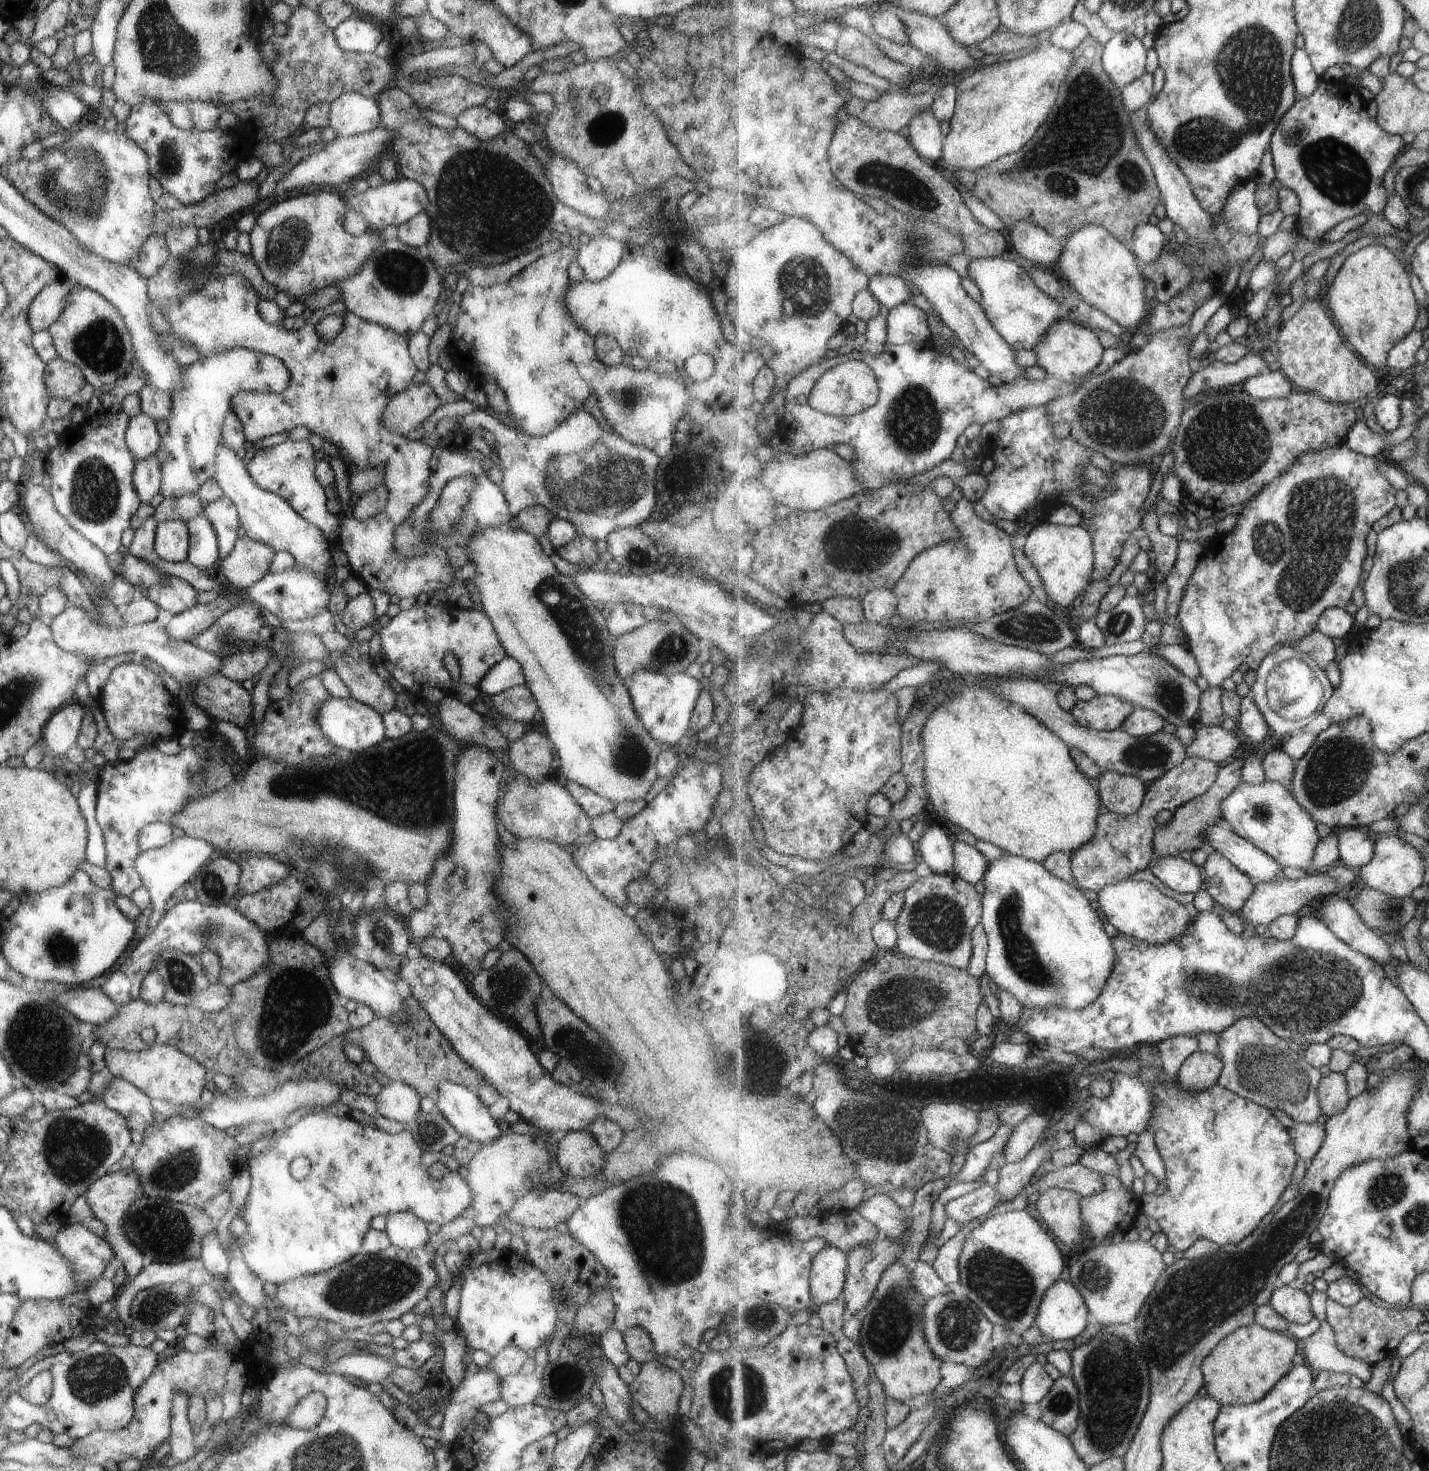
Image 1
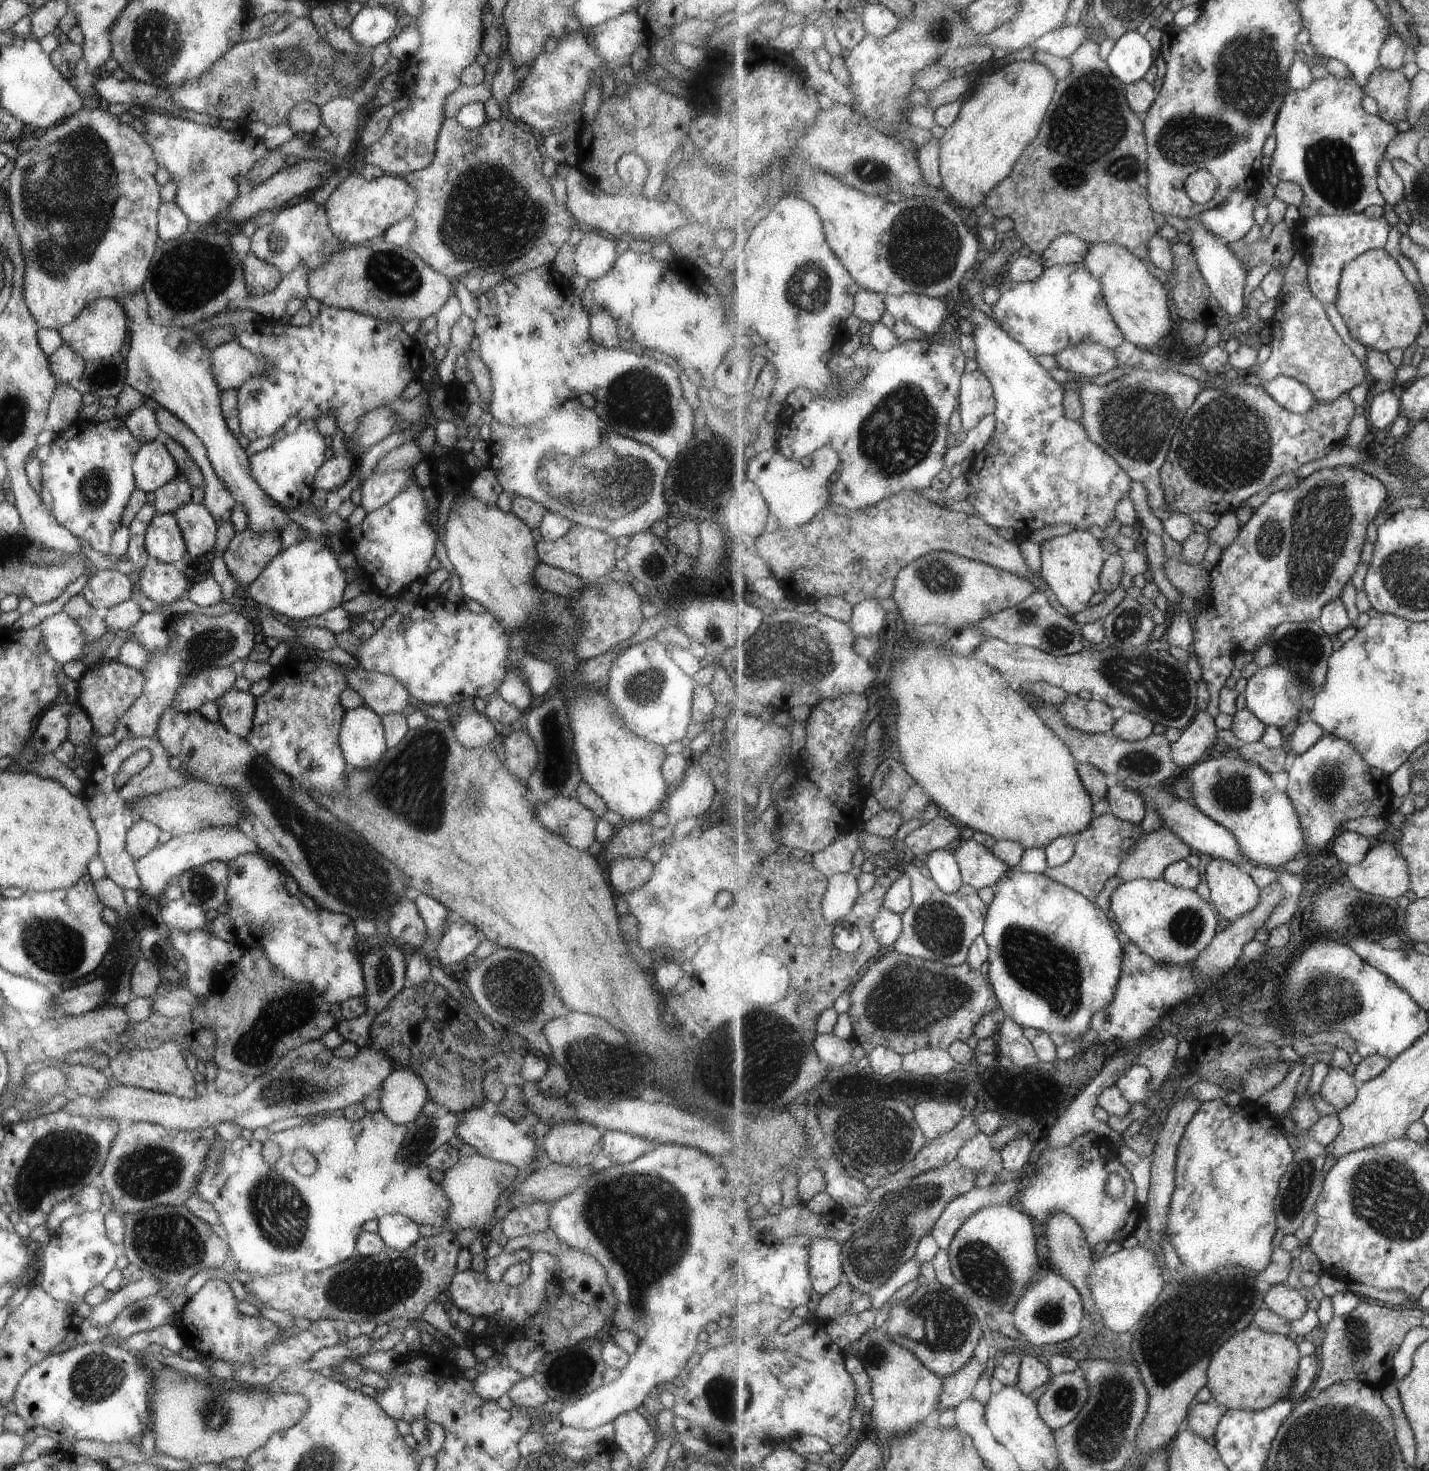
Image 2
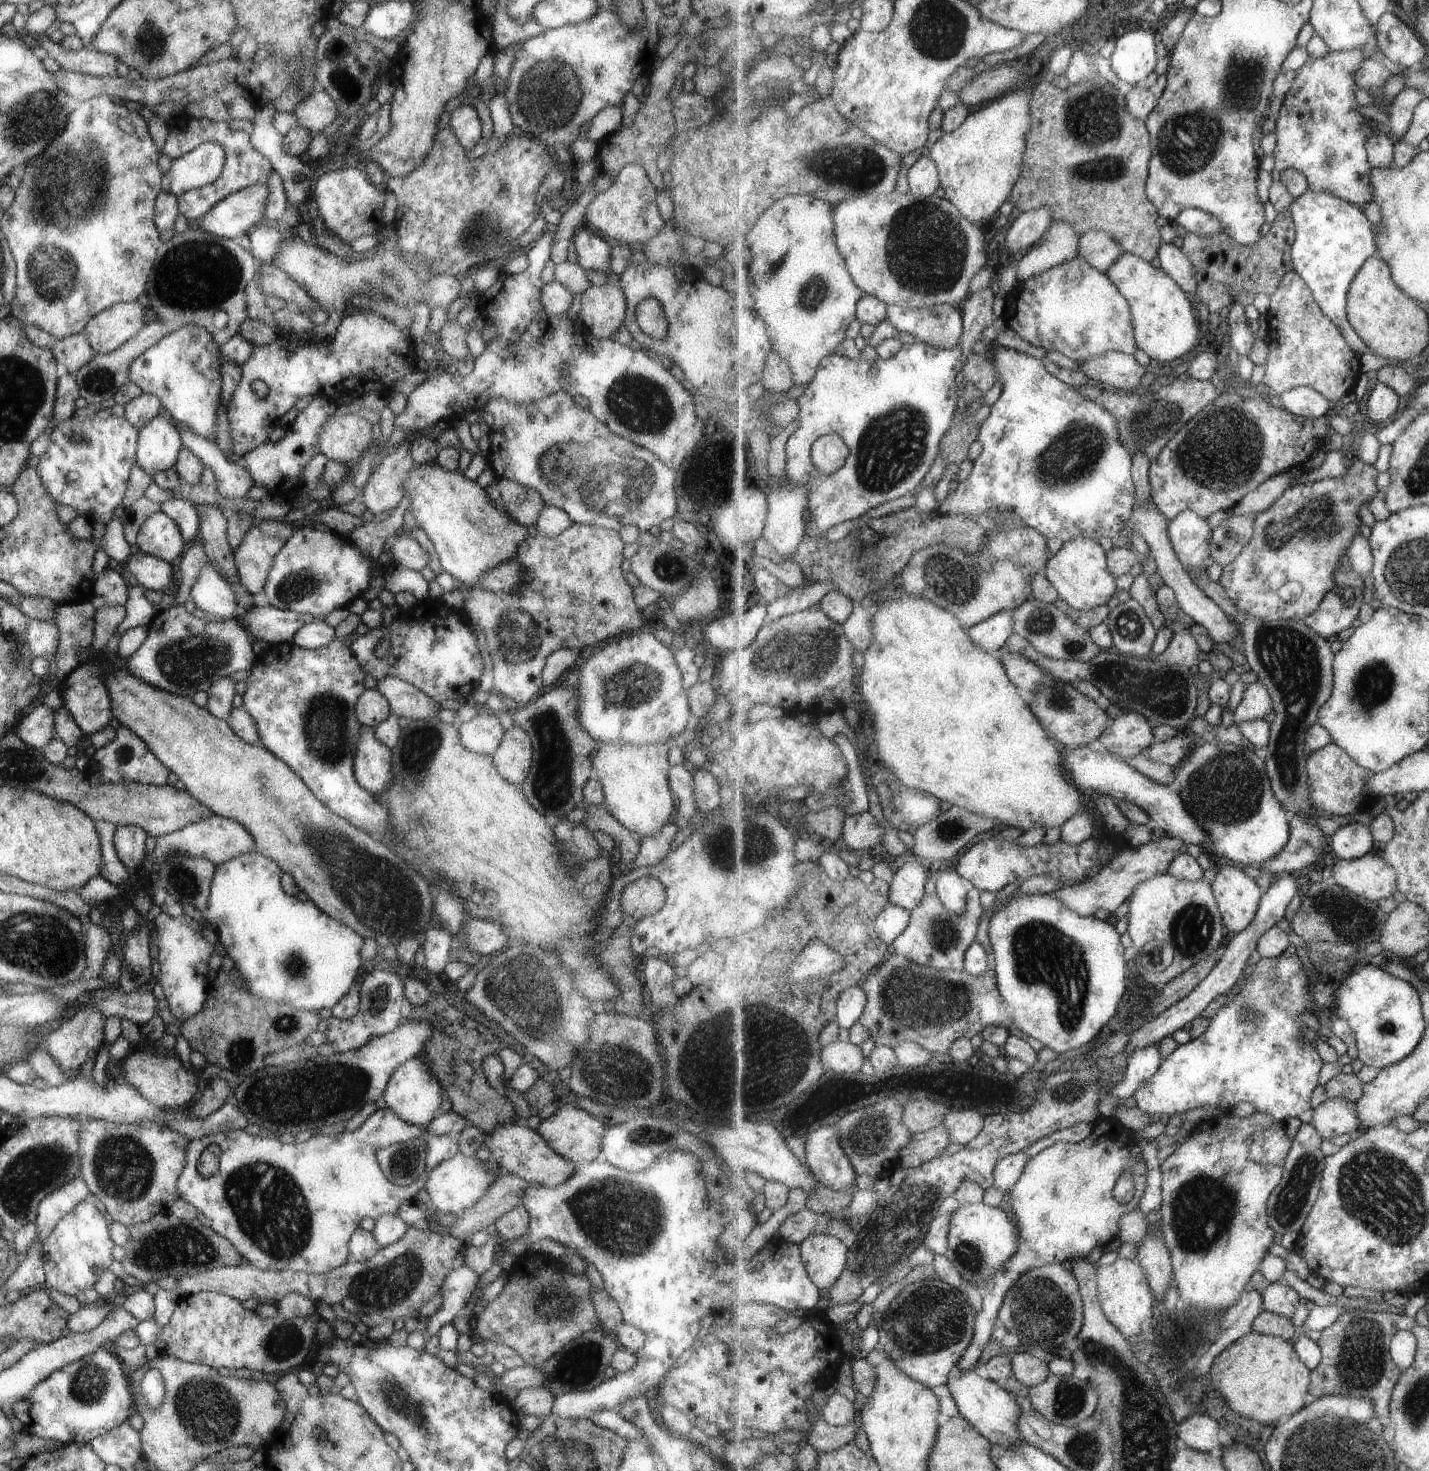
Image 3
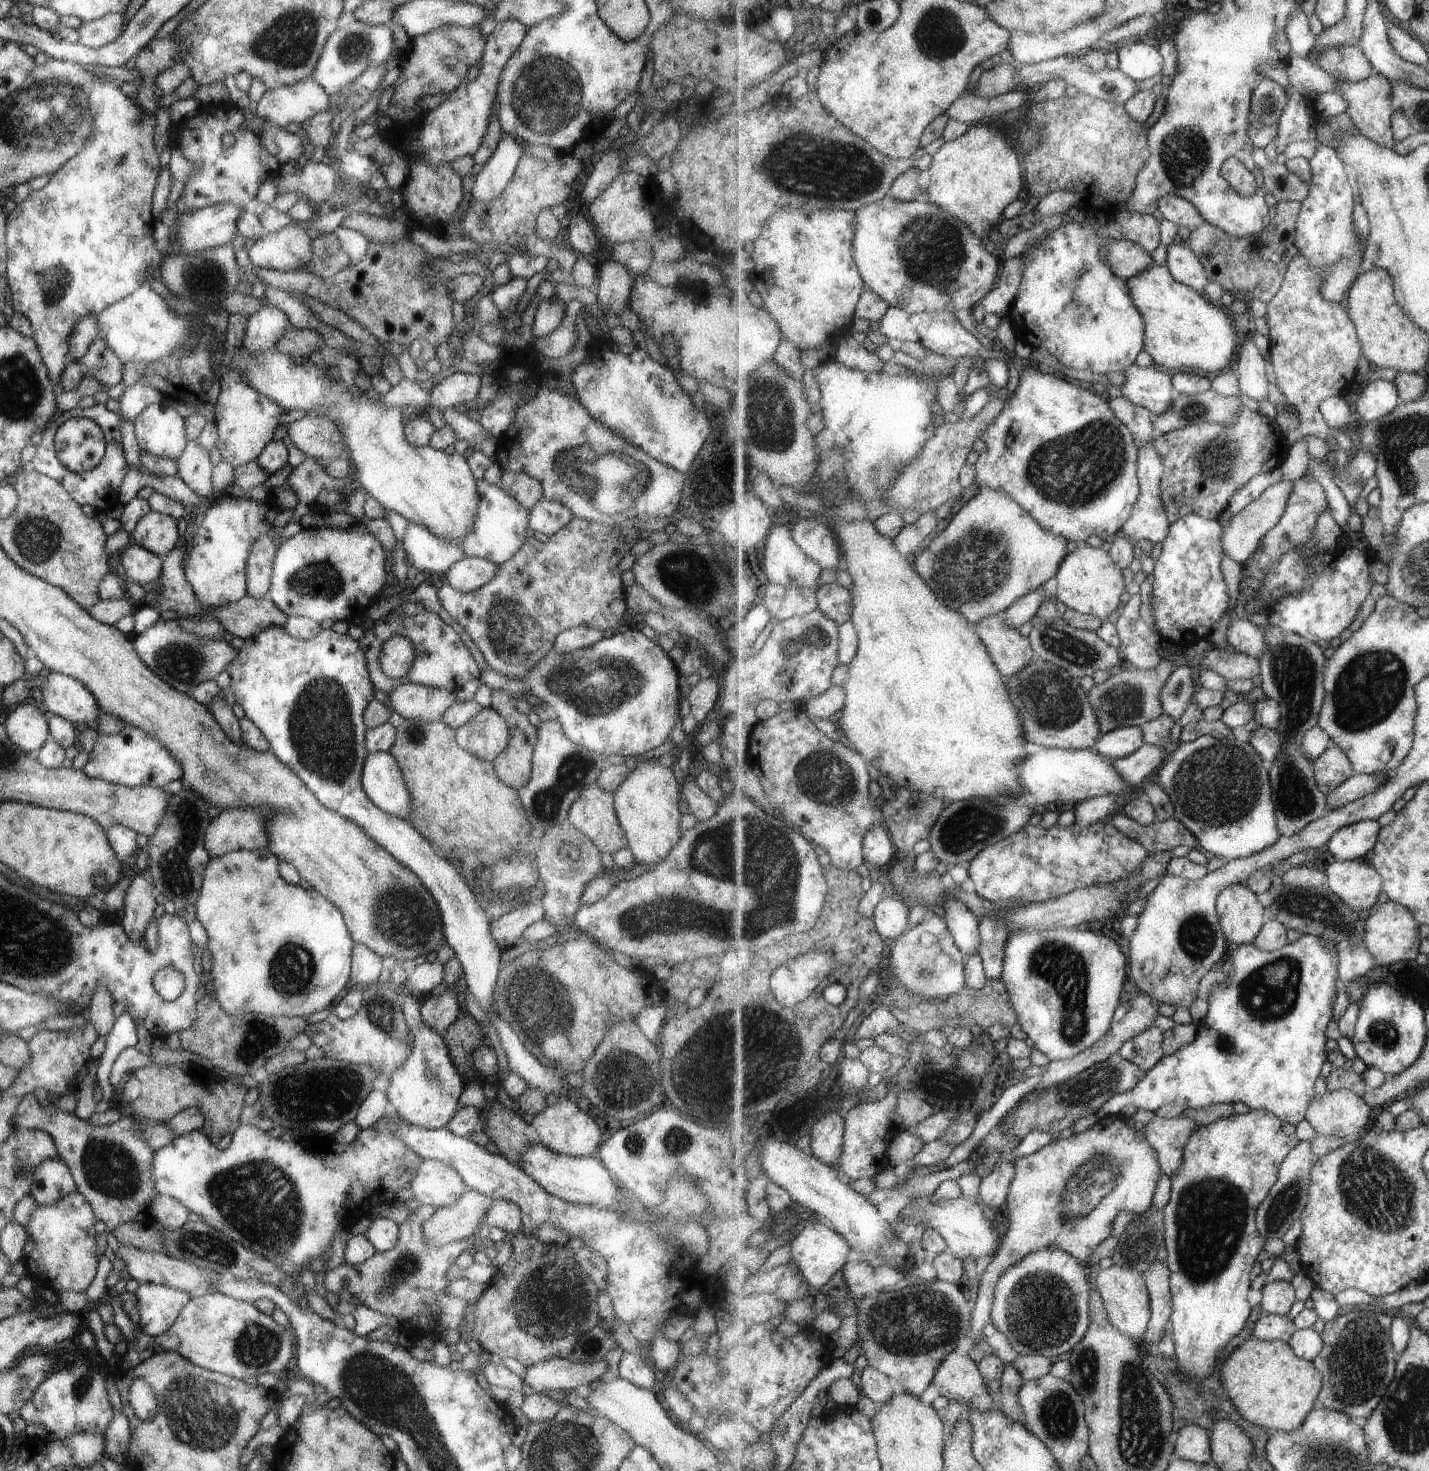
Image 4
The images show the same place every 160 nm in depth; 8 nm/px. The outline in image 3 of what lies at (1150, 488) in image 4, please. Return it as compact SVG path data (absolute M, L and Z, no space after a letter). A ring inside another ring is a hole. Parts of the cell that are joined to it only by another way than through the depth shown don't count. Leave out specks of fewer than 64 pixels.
M1151 500L1150 502L1140 505L1136 504L1132 517L1126 528L1121 532L1121 535L1129 536L1127 531L1131 530L1131 528L1138 532L1145 542L1147 542L1151 550L1151 556L1156 563L1158 574L1162 578L1163 583L1175 592L1180 609L1197 623L1201 624L1212 637L1213 642L1226 642L1230 644L1236 637L1236 634L1241 631L1241 628L1230 620L1221 606L1219 606L1210 596L1205 594L1205 591L1194 581L1191 573L1179 560L1178 554L1175 552L1173 543L1170 539L1168 524L1169 520Z

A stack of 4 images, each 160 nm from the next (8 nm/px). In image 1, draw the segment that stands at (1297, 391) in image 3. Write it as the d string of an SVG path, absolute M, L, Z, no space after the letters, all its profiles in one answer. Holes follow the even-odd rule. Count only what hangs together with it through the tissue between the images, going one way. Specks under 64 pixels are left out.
M1279 369L1251 377L1244 382L1243 390L1256 399L1288 397L1297 388Z

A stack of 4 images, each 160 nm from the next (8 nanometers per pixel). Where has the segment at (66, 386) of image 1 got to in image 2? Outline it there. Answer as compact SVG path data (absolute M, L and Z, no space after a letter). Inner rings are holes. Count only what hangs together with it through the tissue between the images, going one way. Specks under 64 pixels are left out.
M62 344L48 356L48 369L57 383L74 386L83 376L84 361Z

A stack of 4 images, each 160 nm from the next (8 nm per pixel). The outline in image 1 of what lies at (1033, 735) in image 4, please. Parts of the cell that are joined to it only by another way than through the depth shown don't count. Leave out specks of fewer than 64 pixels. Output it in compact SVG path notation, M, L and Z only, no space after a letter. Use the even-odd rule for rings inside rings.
M1098 694L1093 700L1078 701L1074 713L1079 724L1088 729L1114 731L1122 728L1135 709L1120 696Z

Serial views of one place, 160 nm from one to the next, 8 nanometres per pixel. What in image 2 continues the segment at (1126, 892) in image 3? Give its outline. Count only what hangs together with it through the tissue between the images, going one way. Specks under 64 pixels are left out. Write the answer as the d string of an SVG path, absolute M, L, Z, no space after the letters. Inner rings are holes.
M1162 824L1157 830L1145 833L1134 845L1121 863L1117 876L1122 878L1122 883L1133 879L1163 879L1164 872L1172 864L1185 860L1191 852L1191 847L1169 825Z

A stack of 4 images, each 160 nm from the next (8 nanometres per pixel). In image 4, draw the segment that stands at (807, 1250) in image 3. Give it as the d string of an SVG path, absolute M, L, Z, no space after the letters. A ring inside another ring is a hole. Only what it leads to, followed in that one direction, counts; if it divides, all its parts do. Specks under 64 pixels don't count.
M823 1220L817 1222L808 1222L803 1230L797 1234L796 1238L791 1242L791 1256L793 1262L803 1271L803 1276L813 1288L814 1291L825 1286L839 1270L843 1270L848 1263L849 1248L851 1247L848 1240L833 1229Z

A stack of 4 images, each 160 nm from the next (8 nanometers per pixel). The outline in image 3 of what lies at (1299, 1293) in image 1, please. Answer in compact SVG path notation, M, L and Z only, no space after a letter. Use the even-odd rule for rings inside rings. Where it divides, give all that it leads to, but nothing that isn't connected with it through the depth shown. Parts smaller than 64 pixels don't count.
M1285 1282L1270 1283L1262 1292L1265 1311L1291 1318L1301 1305L1302 1296Z

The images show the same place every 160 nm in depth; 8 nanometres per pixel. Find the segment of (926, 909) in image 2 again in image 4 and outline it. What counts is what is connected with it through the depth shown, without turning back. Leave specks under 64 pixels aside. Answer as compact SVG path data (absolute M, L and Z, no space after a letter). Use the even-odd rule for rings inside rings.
M928 912L919 924L912 926L892 943L888 950L890 967L894 974L897 974L897 977L904 982L904 985L916 992L918 997L923 997L924 1001L946 999L948 996L962 991L962 988L966 985L966 959L968 956L956 943L954 934L950 931L943 914Z

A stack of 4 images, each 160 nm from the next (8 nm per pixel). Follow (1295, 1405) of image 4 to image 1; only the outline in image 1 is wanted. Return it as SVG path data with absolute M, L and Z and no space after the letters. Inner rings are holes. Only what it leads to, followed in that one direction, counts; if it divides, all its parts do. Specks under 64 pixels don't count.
M1270 1302L1259 1307L1255 1316L1255 1323L1226 1336L1203 1361L1206 1392L1222 1405L1246 1405L1260 1401L1293 1368L1299 1344L1291 1338L1291 1334L1279 1334L1288 1332L1290 1322Z

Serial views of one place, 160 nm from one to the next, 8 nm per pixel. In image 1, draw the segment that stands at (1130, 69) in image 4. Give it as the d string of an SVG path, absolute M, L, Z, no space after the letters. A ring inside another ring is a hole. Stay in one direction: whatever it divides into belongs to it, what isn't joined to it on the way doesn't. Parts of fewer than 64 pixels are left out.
M1130 31L1113 34L1104 45L1103 68L1122 90L1147 70L1147 48Z

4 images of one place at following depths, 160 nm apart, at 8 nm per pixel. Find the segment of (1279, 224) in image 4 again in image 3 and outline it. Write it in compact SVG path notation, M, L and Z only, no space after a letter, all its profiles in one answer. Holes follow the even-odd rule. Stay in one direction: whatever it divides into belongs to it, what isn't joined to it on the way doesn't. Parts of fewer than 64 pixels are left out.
M1287 209L1281 211L1275 217L1269 232L1262 236L1255 244L1242 245L1233 237L1223 232L1216 237L1204 237L1197 233L1189 233L1182 238L1183 252L1190 257L1194 271L1196 272L1198 289L1196 296L1193 296L1193 302L1205 304L1211 314L1217 315L1225 306L1229 307L1231 301L1243 303L1244 305L1251 304L1255 300L1257 294L1264 293L1269 297L1277 292L1283 277L1294 270L1294 260L1292 257L1292 246L1296 241L1296 226L1292 217L1292 211Z

